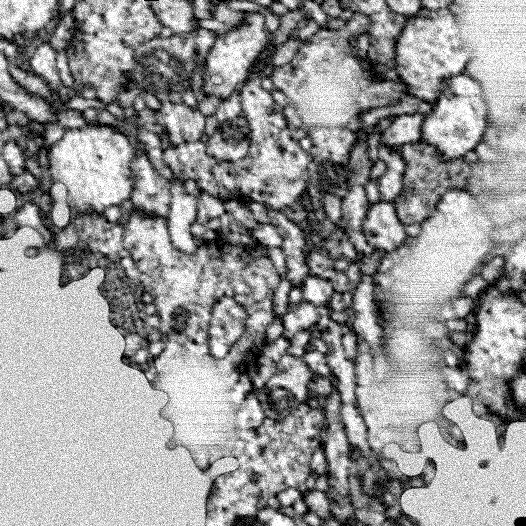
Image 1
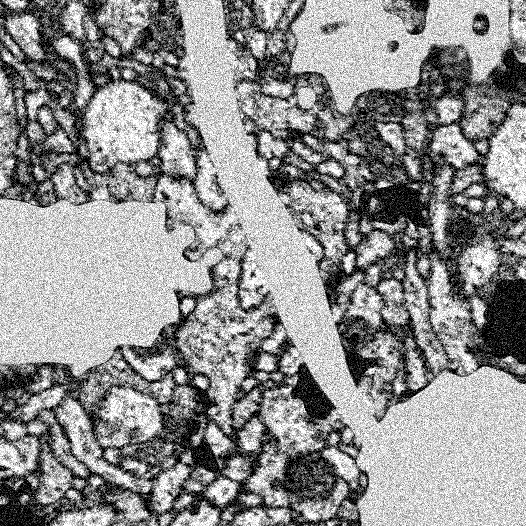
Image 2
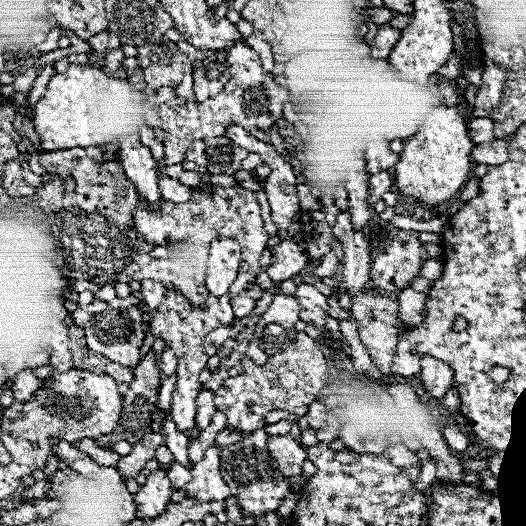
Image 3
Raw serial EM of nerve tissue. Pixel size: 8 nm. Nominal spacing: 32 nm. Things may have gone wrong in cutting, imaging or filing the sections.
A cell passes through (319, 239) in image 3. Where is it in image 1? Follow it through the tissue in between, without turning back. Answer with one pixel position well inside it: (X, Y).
(318, 291)

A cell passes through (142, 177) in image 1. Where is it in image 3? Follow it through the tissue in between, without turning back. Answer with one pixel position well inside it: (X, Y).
(142, 168)

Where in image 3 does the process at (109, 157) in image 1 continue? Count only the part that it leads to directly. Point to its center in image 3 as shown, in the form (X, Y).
(84, 107)

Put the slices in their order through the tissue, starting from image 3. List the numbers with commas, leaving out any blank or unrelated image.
3, 2, 1

